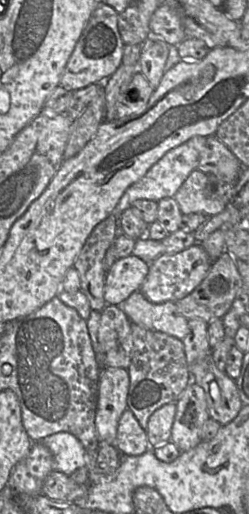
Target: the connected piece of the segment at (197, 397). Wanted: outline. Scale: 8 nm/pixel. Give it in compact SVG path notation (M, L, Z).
M191 374L191 383L183 391L176 401L176 415L172 426L171 442L173 442L181 452L194 449L202 441L202 429L205 421L210 418L205 390L196 383L195 376Z

